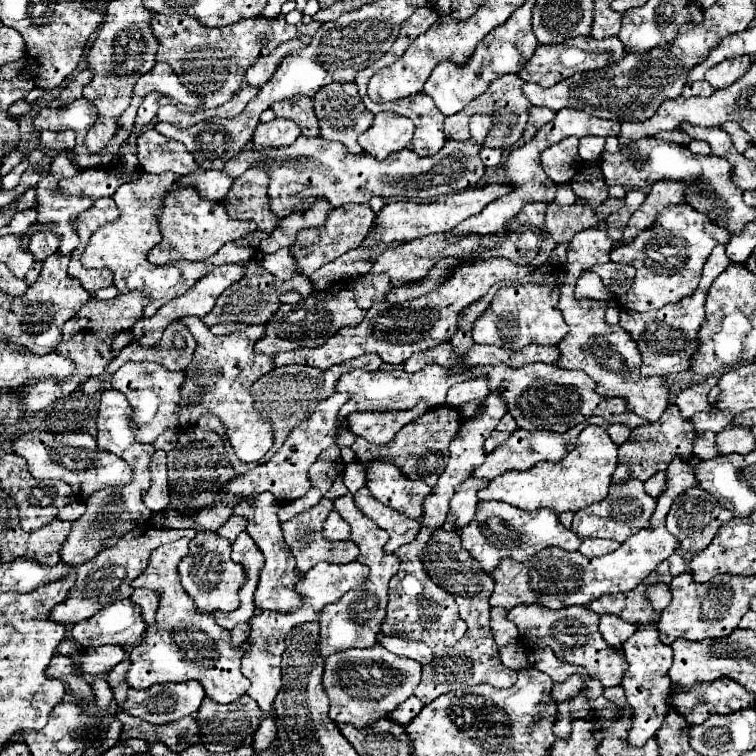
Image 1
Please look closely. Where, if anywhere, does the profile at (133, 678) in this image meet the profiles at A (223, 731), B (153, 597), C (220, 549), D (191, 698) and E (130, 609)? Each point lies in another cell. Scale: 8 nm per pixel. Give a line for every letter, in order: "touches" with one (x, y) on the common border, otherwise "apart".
A: touches (222, 703)
B: touches (158, 607)
C: touches (183, 586)
D: touches (172, 682)
E: touches (141, 636)

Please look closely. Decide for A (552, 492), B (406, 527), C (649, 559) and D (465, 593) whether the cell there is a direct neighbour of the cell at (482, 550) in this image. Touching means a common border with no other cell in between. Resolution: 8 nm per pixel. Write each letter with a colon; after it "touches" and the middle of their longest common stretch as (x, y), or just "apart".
A: touches (519, 508)
B: apart
C: touches (533, 556)
D: touches (471, 555)

